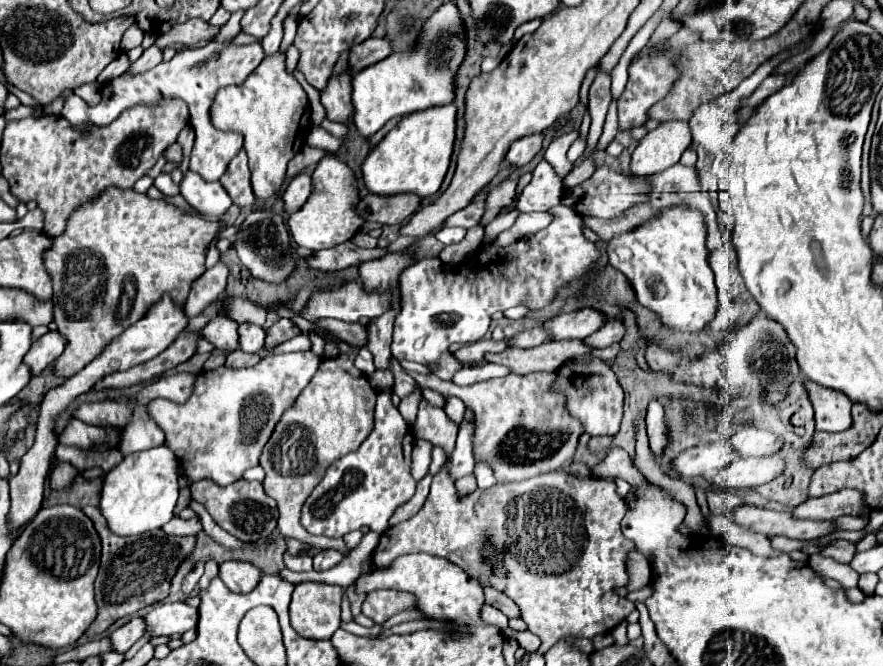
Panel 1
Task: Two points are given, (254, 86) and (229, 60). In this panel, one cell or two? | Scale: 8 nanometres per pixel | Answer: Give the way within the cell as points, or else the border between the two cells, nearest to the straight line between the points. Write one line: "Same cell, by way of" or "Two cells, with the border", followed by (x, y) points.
Two cells, with the border (211, 120), (210, 108), (213, 106), (218, 92), (226, 86), (243, 84), (246, 78), (249, 78), (249, 75), (262, 63), (265, 55)

